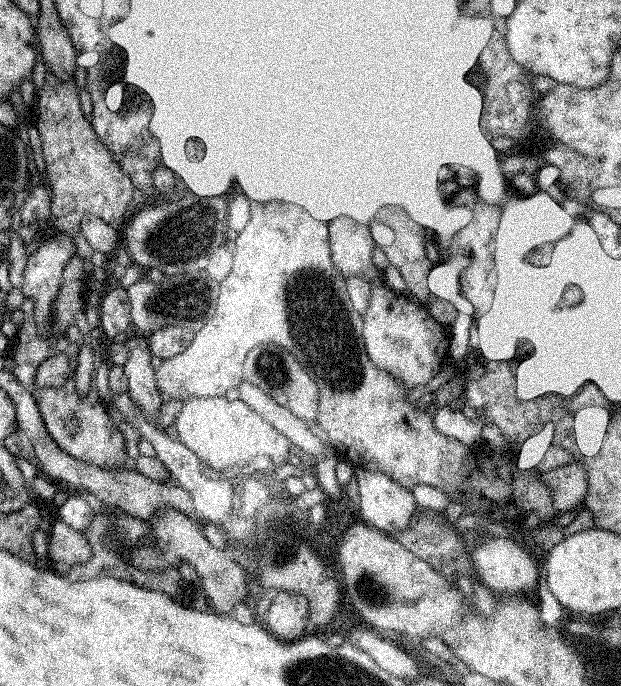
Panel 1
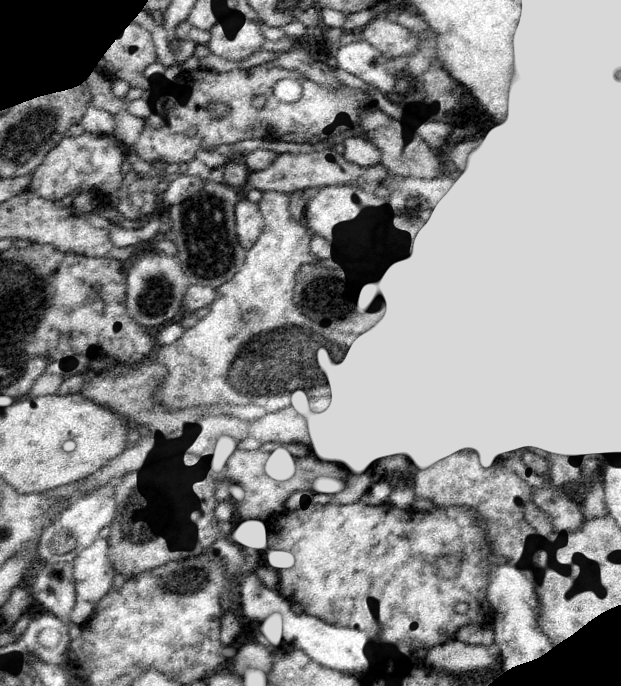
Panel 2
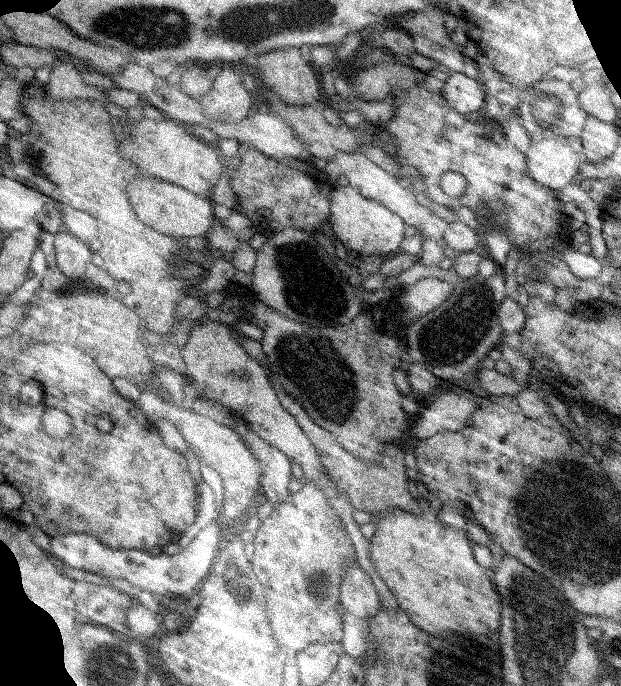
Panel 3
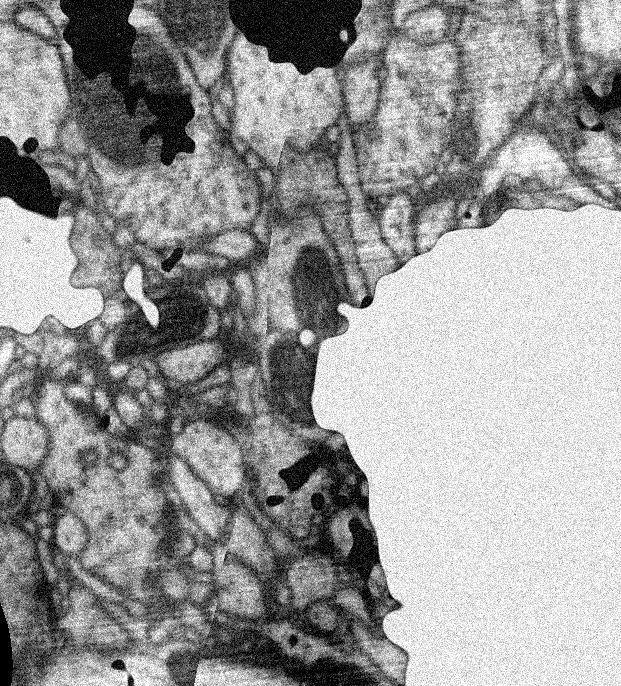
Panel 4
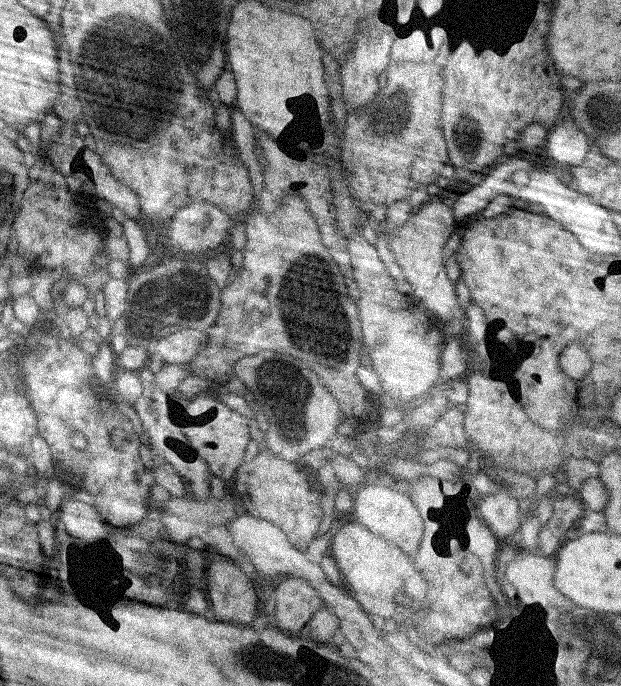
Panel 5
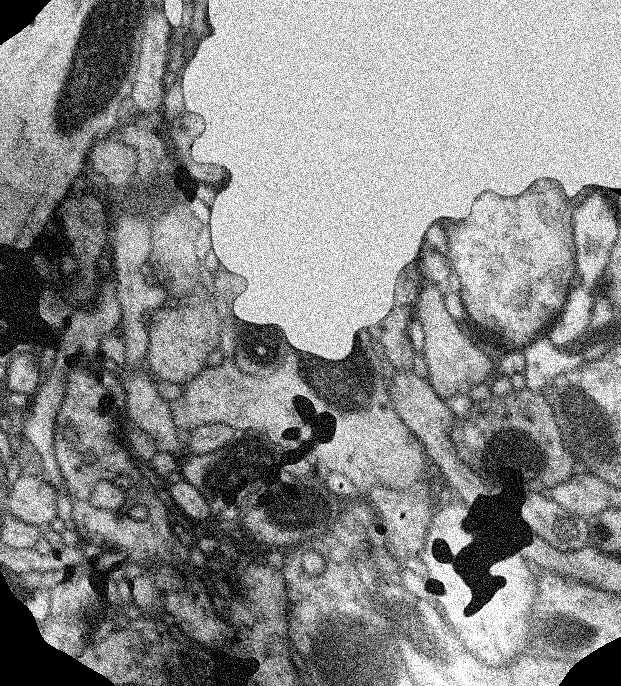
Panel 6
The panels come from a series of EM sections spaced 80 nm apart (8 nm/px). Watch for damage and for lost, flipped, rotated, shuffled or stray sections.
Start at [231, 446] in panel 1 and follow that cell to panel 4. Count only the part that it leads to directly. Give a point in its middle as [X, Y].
[211, 451]

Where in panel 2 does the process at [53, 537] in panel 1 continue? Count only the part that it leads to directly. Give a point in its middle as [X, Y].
[392, 40]

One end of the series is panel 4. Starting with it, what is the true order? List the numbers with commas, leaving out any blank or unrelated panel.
4, 3, 5, 2, 6, 1

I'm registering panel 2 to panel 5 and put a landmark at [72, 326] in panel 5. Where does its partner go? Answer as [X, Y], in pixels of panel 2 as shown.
[184, 139]

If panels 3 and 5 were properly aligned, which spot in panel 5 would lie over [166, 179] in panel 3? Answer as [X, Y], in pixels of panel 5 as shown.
[385, 549]

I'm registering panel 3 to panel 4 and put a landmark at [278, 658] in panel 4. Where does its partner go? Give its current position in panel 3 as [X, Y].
[223, 20]

